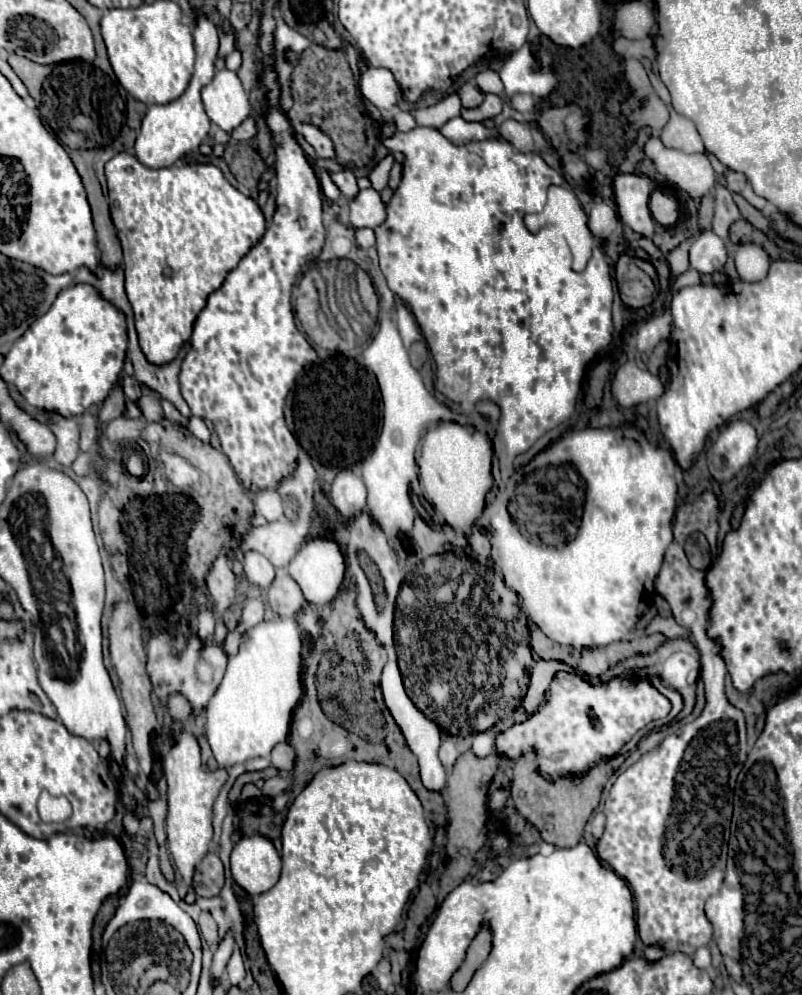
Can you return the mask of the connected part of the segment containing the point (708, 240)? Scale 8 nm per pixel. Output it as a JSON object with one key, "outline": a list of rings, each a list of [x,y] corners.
{"outline":[[[703,230],[689,250],[691,268],[695,268],[699,274],[723,272],[727,256],[725,242],[713,230]]]}

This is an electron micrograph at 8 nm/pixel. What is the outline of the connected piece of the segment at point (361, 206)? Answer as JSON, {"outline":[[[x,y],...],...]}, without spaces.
{"outline":[[[361,190],[353,204],[349,206],[351,206],[349,222],[355,228],[377,228],[387,216],[385,204],[381,202],[379,192],[375,190]]]}

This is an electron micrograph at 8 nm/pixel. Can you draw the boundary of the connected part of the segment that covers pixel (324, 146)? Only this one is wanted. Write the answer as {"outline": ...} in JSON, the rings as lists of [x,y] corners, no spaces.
{"outline":[[[303,124],[303,136],[305,140],[315,148],[317,156],[319,158],[335,158],[335,148],[333,148],[333,142],[329,136],[325,136],[317,126],[311,126],[311,124]]]}

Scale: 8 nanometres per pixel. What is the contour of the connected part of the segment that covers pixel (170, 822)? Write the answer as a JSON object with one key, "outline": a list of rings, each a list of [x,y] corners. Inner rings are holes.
{"outline":[[[179,728],[179,730],[173,730],[173,746],[171,746],[169,758],[165,760],[165,778],[169,786],[169,814],[167,814],[167,828],[165,828],[167,846],[183,880],[191,884],[195,864],[201,862],[201,858],[207,854],[209,842],[213,838],[211,810],[221,786],[227,780],[227,772],[221,768],[215,772],[207,772],[201,764],[201,748],[195,742],[195,734],[191,730]],[[175,810],[179,810],[177,812],[179,818],[173,818]]]}

